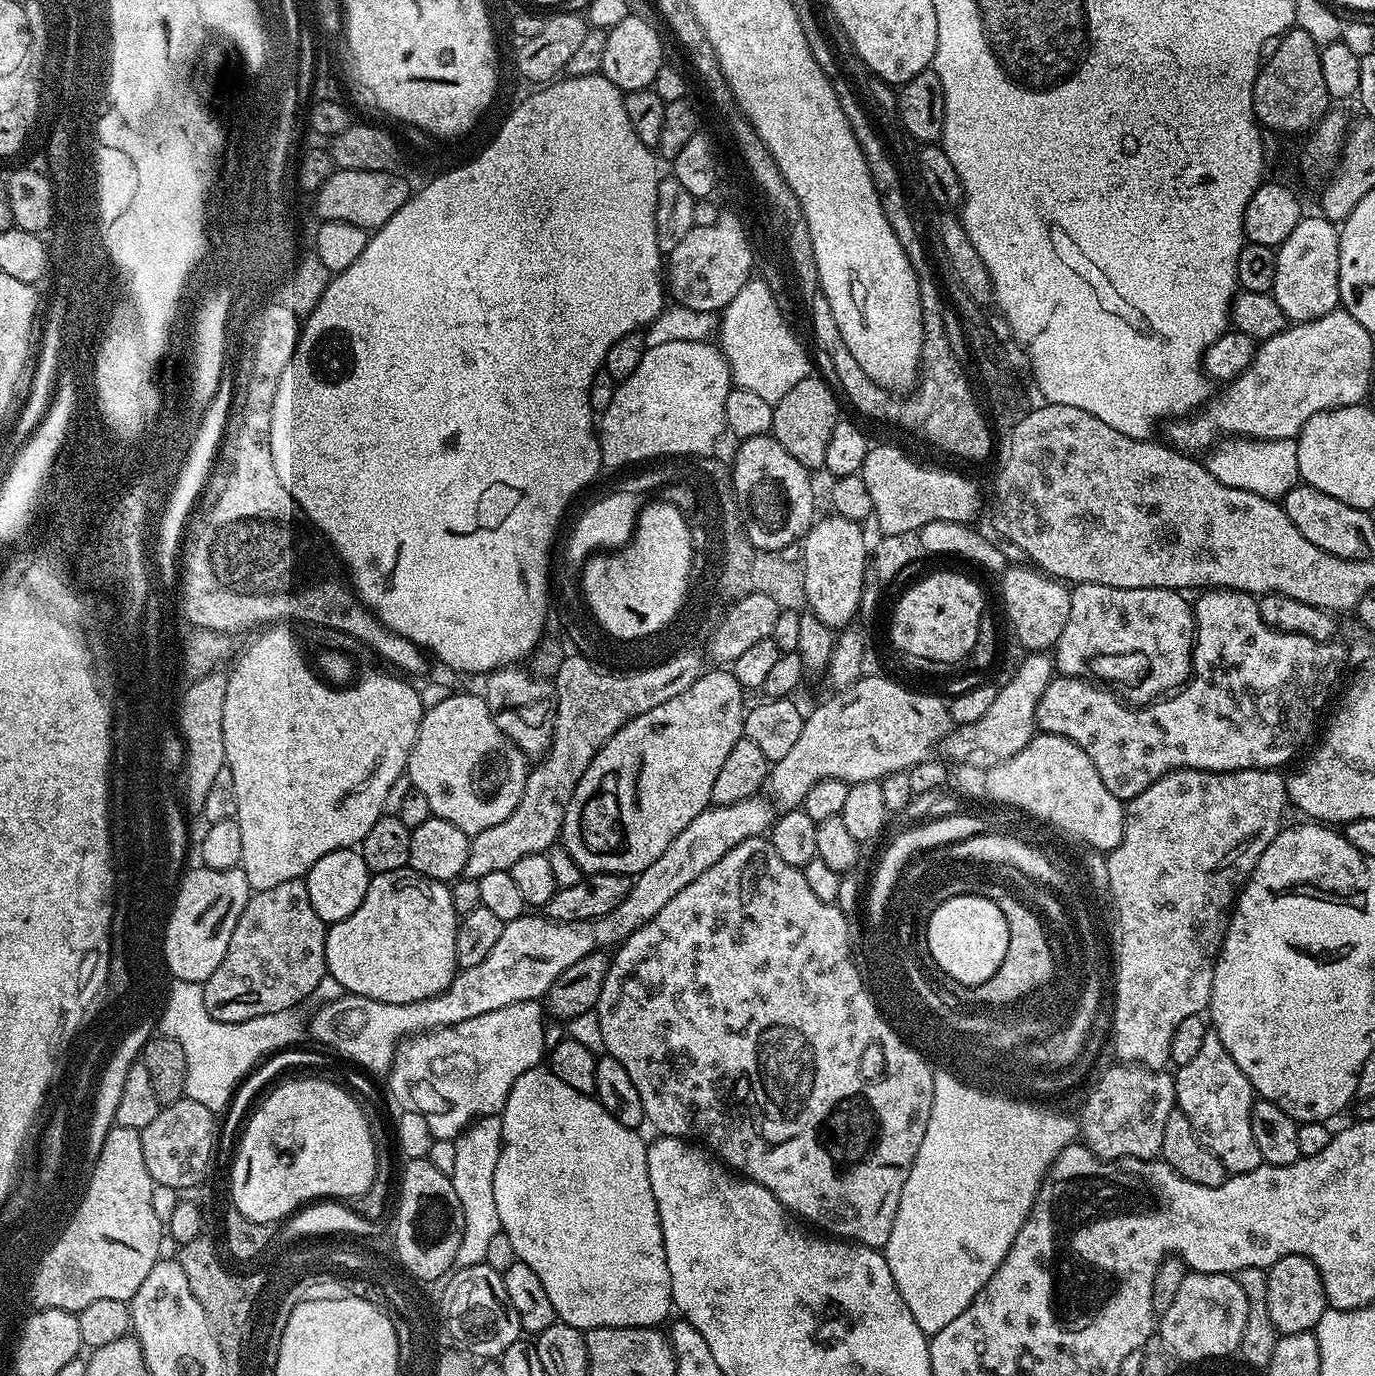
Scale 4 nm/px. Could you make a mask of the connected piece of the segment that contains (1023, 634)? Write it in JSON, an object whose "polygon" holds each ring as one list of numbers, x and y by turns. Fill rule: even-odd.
{"polygon":[[1027,563,1005,567,1002,573,1004,581,1000,584,1000,596,1004,599,1006,621,1015,626,1015,643,1028,648,1029,653,1055,649,1058,638,1062,638,1062,629,1066,618,1070,618,1070,598,1072,593,1065,581,1049,576]]}

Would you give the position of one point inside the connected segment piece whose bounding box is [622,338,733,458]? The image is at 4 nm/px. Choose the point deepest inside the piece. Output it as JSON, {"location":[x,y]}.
{"location":[693,376]}

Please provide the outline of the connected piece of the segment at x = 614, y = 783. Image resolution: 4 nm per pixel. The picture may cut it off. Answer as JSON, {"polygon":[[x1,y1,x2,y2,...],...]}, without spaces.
{"polygon":[[709,670,694,682,694,686,690,686,690,690,682,690,682,694,678,694,678,698,670,698,670,702,662,702,662,706,654,706,654,710,626,722,626,726,622,726,622,730,614,733,600,747,598,754,590,762,586,774,582,774,564,815,562,847,580,868,581,873,639,874,644,872,646,866,650,866,650,862,656,861,666,851,666,846,670,846,670,842,674,842,674,838,678,838,678,834,682,834,682,830,686,830,686,826,690,826,690,822,694,822,694,818,698,818,698,814,702,814,705,808,712,804,714,778,718,778,718,770,722,770,722,762,726,762,730,750,734,750,734,742,738,742,744,736,744,714,746,711,744,696,746,696,745,689,741,688,740,683,733,678,731,671]]}

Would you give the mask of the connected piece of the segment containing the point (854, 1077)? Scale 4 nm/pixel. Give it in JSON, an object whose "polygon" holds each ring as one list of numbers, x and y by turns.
{"polygon":[[751,836,714,862,706,874,694,878,686,890,674,894,650,923,643,924,622,941,615,949,616,956,614,952,611,957,594,1011,598,1026,602,1026,604,1052,612,1055,618,1067,630,1074,647,1123,652,1123,657,1133,699,1142,733,1173,766,1186,793,1217,809,1220,833,1237,880,1250,890,1238,899,1192,906,1186,915,1152,922,1146,926,1134,932,1084,928,1084,928,1068,924,1068,908,1048,900,1048,900,1040,880,1024,880,1015,872,1012,872,1004,860,988,860,980,855,980,857,972,852,971,850,963,848,922,849,917,836,902,818,898,818,894,810,890,803,871,778,856,771,839]]}

